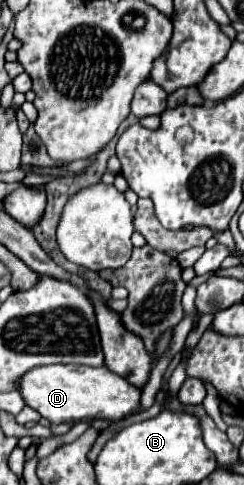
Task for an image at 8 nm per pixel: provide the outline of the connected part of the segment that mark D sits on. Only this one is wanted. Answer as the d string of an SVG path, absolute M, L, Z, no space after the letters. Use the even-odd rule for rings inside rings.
M45 365L45 367L35 367L29 371L19 385L19 393L23 395L25 403L39 411L45 419L51 423L77 423L77 421L95 421L95 419L105 419L105 421L119 421L127 415L133 415L141 407L141 389L135 389L129 381L123 381L117 373L111 373L107 367L83 367L83 365Z

